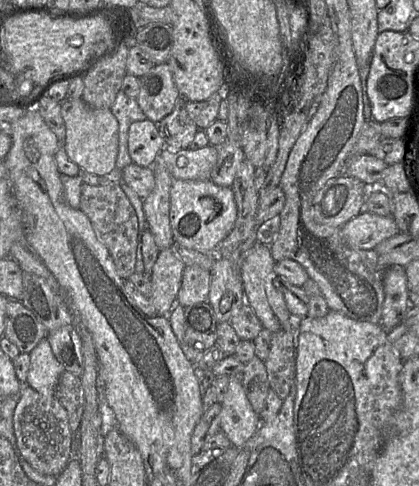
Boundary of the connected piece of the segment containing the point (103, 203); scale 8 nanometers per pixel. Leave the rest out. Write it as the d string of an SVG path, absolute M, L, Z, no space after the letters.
M120 183L82 184L79 209L89 218L98 240L108 249L120 277L128 279L136 273L138 218Z

